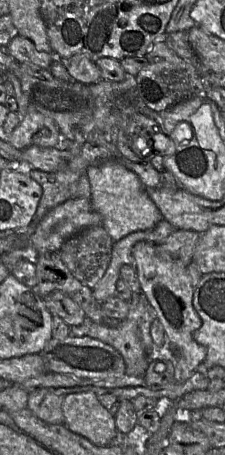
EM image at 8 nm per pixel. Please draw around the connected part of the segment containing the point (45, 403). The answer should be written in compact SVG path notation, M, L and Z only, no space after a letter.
M46 388L34 389L28 393L27 408L40 420L61 425L64 423L63 399L63 396Z

